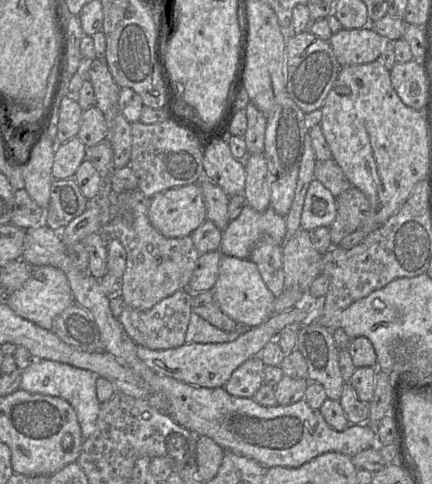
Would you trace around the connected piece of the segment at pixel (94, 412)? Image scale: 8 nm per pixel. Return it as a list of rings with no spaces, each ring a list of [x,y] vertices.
[[[34,360],[27,368],[21,371],[21,390],[29,393],[56,396],[67,401],[74,409],[81,428],[83,440],[95,431],[100,402],[96,396],[96,380],[99,376],[95,373],[80,369],[65,363],[52,360]]]

